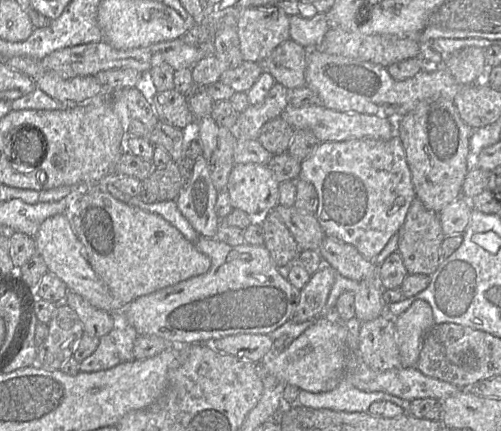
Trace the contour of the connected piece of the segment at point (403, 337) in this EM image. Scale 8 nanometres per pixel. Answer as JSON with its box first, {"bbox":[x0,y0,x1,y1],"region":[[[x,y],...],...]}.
{"bbox":[395,300,434,367],"region":[[[416,300],[395,318],[401,366],[416,367],[425,334],[434,324],[432,308],[424,300]]]}

